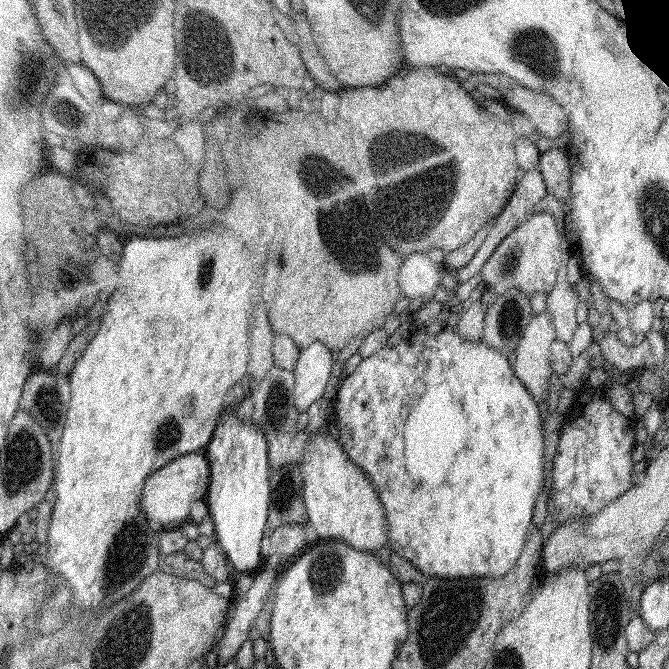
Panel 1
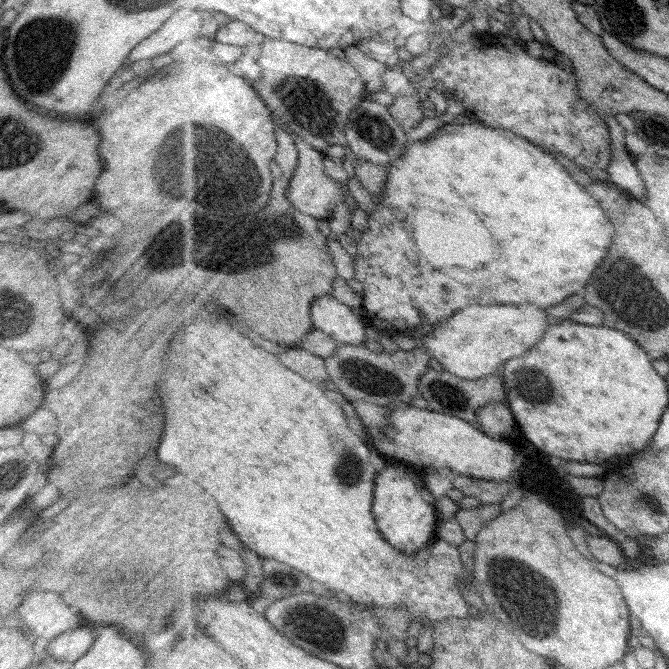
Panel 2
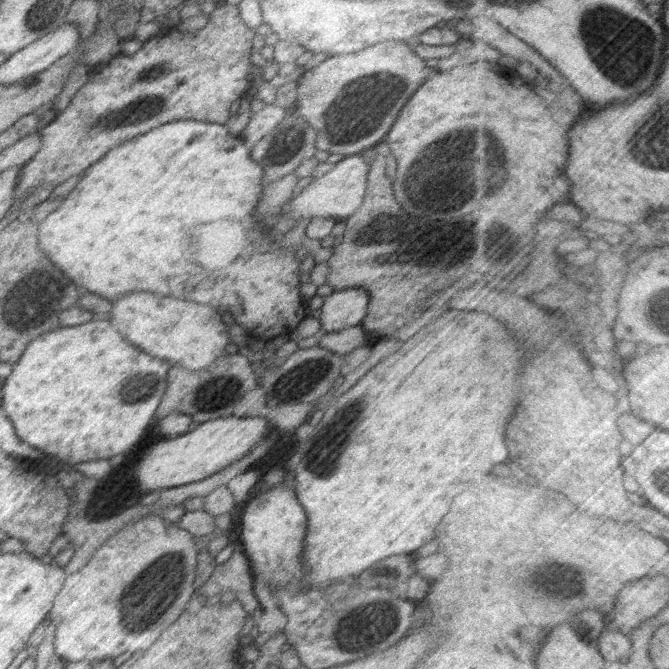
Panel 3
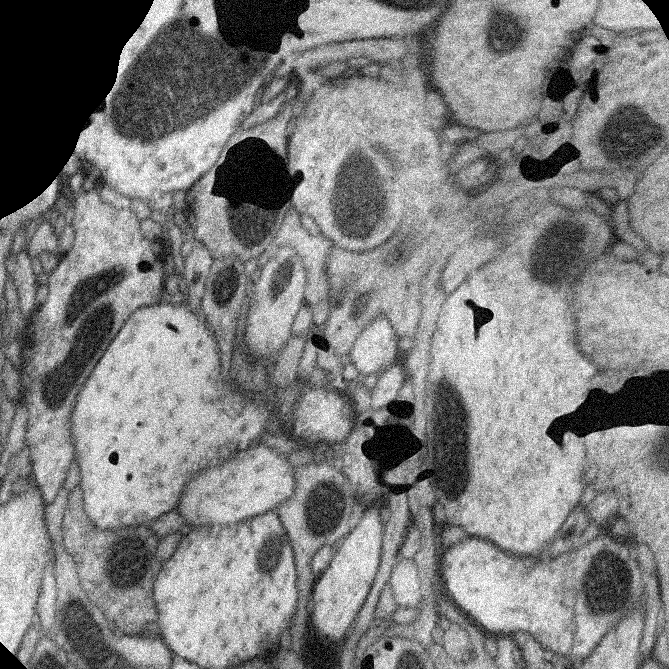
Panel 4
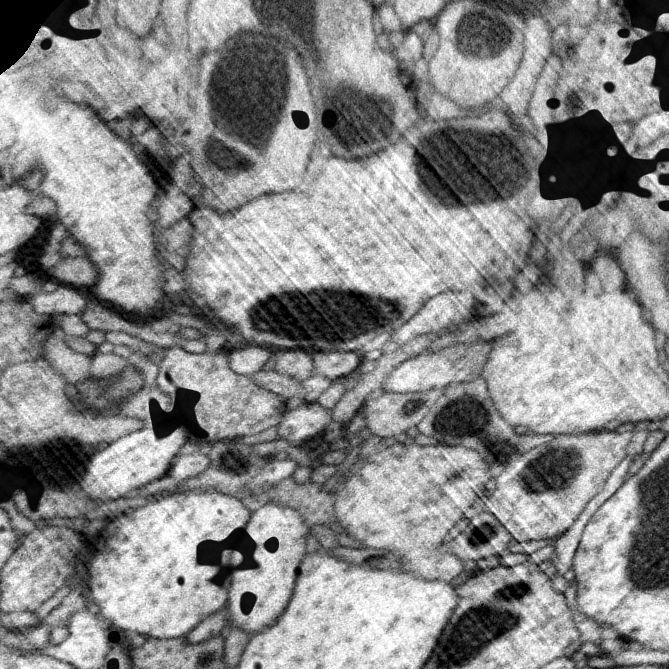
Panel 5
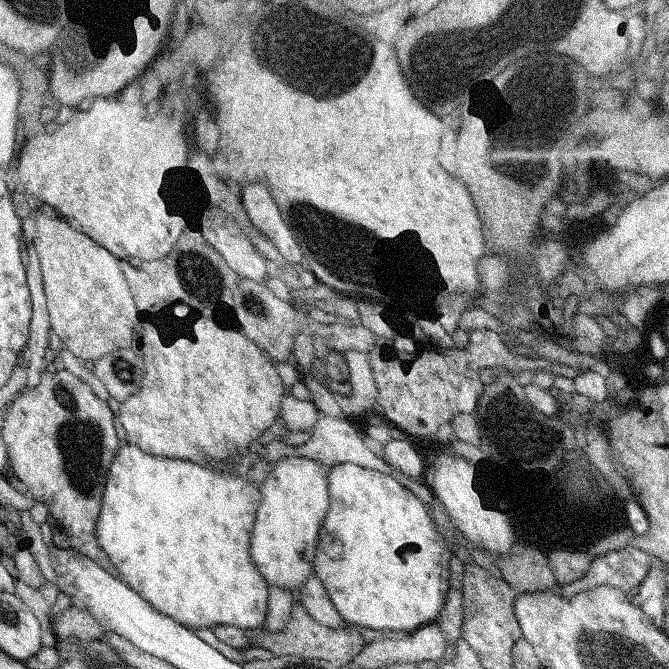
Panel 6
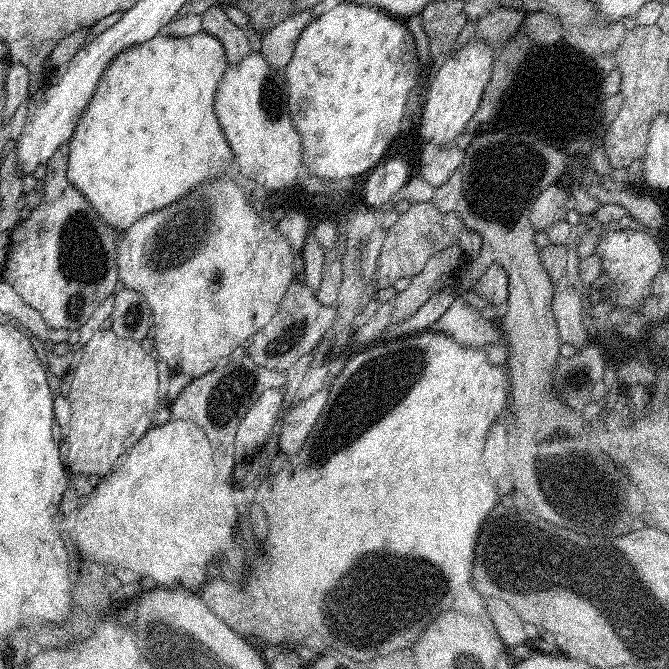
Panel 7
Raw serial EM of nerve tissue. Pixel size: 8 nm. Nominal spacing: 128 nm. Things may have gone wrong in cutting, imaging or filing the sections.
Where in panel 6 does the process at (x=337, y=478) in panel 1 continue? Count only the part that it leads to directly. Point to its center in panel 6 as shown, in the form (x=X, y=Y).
(x=294, y=500)

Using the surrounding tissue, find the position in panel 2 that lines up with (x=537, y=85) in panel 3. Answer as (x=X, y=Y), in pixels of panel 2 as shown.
(x=131, y=85)

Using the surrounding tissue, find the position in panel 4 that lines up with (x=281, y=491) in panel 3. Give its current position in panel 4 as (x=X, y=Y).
(x=442, y=541)

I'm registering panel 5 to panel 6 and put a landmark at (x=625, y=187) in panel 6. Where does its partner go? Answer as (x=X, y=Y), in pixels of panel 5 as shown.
(x=135, y=123)

